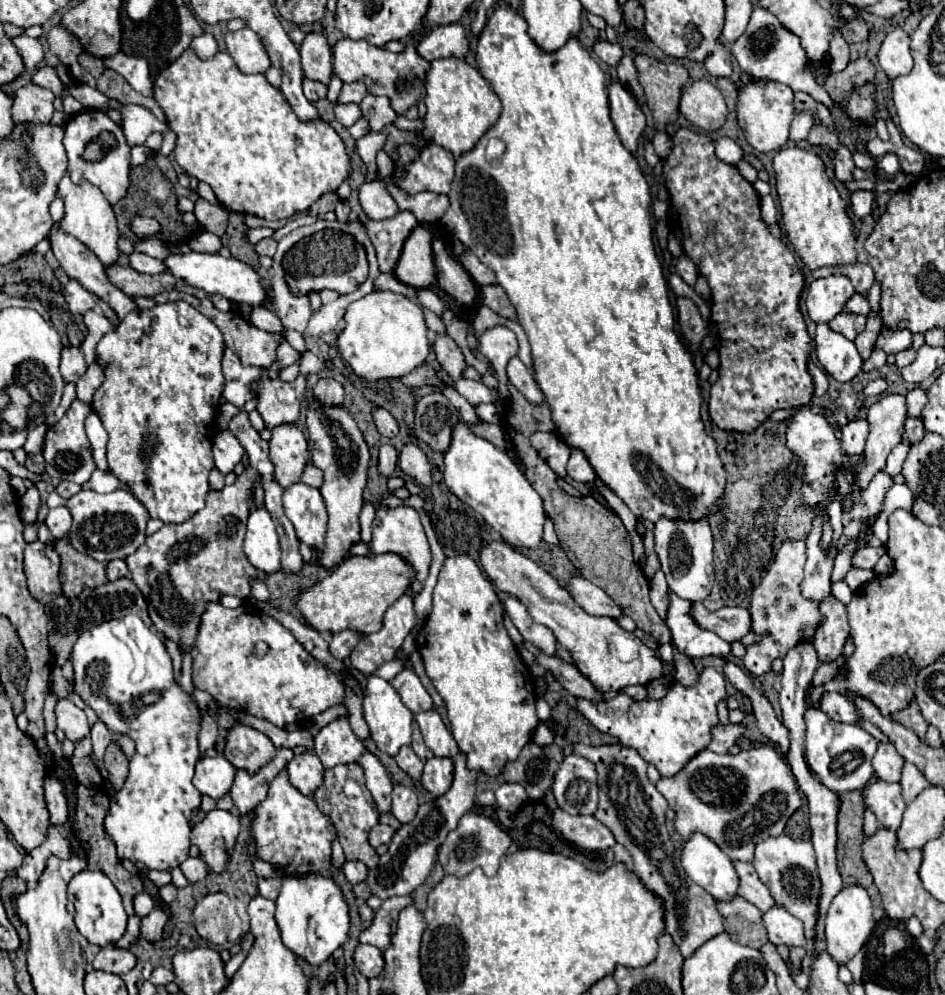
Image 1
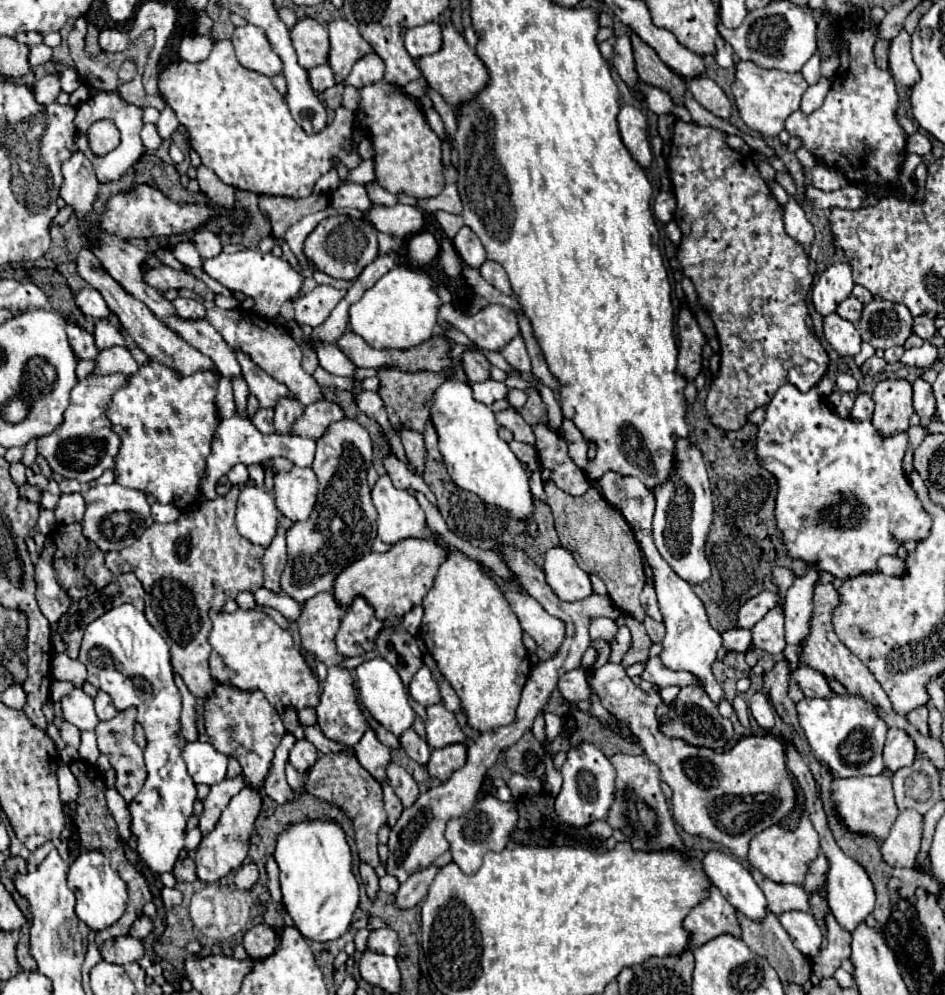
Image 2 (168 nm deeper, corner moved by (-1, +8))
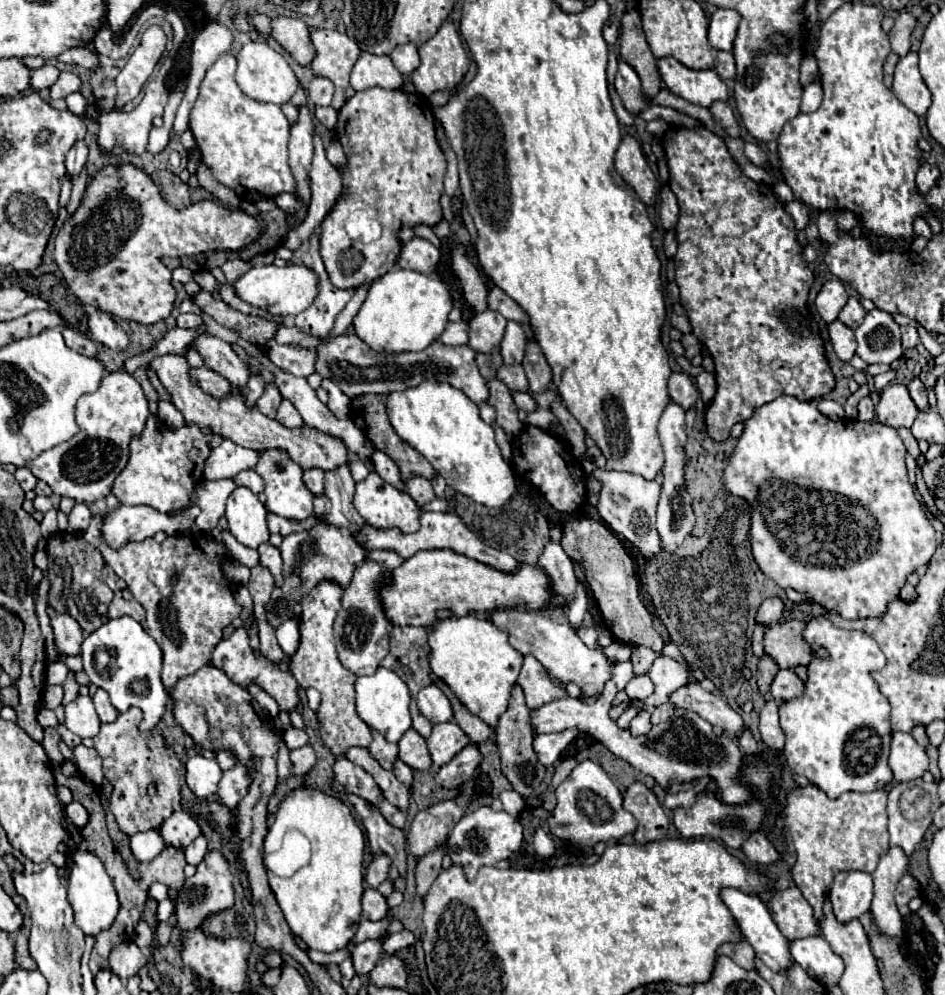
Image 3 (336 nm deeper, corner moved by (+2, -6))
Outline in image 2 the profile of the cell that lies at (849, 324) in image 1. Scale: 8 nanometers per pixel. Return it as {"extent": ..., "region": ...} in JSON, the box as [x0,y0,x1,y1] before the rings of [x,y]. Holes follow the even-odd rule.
{"extent":[836,297,864,323],"region":[[[848,297],[846,301],[842,301],[842,303],[838,305],[836,313],[838,313],[842,319],[846,319],[846,321],[856,323],[856,321],[860,319],[860,315],[862,315],[862,307],[864,307],[864,305],[862,305],[858,299]]]}

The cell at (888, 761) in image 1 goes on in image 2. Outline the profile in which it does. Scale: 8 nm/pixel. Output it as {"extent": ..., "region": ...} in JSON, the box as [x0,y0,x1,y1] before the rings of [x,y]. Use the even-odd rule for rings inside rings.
{"extent":[884,729,916,771],"region":[[[888,729],[886,745],[884,745],[884,763],[888,771],[898,771],[906,765],[912,765],[916,759],[914,741],[910,741],[908,733],[902,729]]]}

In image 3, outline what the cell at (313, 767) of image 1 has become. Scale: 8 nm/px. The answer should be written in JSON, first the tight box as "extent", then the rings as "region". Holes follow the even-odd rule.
{"extent":[291,745,315,775],"region":[[[305,745],[305,747],[293,749],[291,751],[291,761],[293,761],[291,773],[293,775],[305,775],[315,765],[315,751],[313,751],[313,747]]]}

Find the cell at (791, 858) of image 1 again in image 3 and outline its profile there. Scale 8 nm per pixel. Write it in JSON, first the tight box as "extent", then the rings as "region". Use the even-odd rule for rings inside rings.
{"extent":[743,833,779,865],"region":[[[751,833],[751,837],[745,839],[745,843],[743,843],[743,851],[757,865],[771,865],[771,863],[775,863],[779,859],[779,853],[765,839],[763,833]]]}

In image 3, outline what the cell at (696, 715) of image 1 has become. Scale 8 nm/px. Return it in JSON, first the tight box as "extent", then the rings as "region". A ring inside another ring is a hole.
{"extent":[517,655,565,703],"region":[[[525,655],[517,683],[521,685],[527,703],[547,703],[565,695],[563,689],[553,685],[545,667],[533,655]]]}

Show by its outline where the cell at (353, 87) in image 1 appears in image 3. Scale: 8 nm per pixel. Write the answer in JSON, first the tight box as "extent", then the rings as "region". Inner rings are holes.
{"extent":[351,51,407,91],"region":[[[363,51],[351,71],[351,87],[355,91],[365,91],[371,87],[401,89],[407,83],[407,75],[397,71],[387,55],[375,55]]]}

